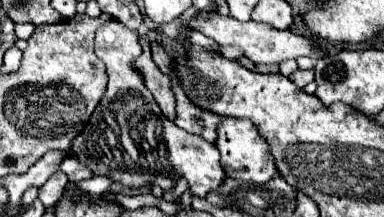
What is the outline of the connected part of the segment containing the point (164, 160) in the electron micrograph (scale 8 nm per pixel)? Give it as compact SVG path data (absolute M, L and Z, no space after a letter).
M118 23L104 25L96 31L96 55L106 65L108 89L94 109L90 123L86 123L82 133L72 141L72 157L90 167L94 175L108 177L122 187L140 189L146 185L160 185L164 191L172 191L180 179L186 179L188 191L204 197L224 181L220 153L204 137L186 133L164 117L144 85L140 71L132 65L140 53L142 47L134 31Z

